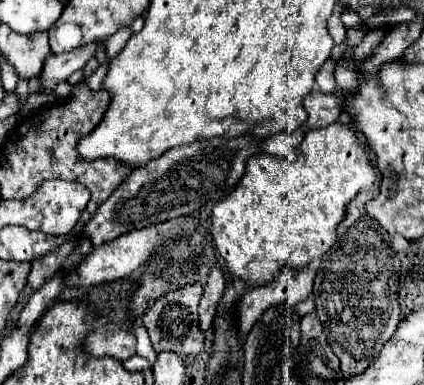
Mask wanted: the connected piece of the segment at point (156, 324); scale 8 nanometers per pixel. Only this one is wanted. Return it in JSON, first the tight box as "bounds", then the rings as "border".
{"bounds":[143,283,205,367],"border":[[[199,283],[187,285],[177,291],[169,291],[165,297],[159,297],[151,309],[143,317],[143,327],[147,329],[155,353],[173,351],[177,353],[185,367],[189,367],[203,351],[205,351],[205,333],[199,329],[199,301],[201,301],[203,289]]]}

